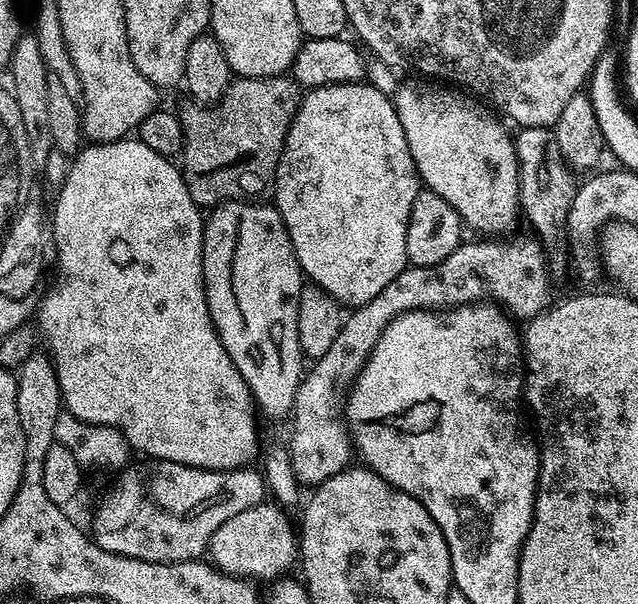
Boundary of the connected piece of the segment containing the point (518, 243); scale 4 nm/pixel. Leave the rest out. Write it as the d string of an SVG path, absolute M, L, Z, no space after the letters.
M481 237L476 240L478 243L469 243L469 241L462 242L461 246L449 254L446 259L439 261L439 265L427 265L426 267L414 267L412 265L406 266L404 271L399 273L399 277L395 277L395 281L391 281L391 285L387 285L387 289L383 289L383 293L379 293L376 297L371 297L371 301L367 301L361 307L354 307L344 316L341 328L339 329L339 337L335 337L335 341L331 344L331 349L327 349L327 353L323 353L323 357L319 357L312 364L313 367L304 372L301 380L301 386L297 388L297 396L293 402L295 408L295 414L293 419L293 436L287 439L287 446L289 448L289 462L293 464L293 471L297 474L298 483L304 485L309 489L316 489L320 483L327 481L331 477L335 477L335 473L344 471L346 467L350 466L351 460L354 458L355 448L351 442L351 436L349 434L349 428L346 420L343 418L343 397L348 396L350 387L353 386L355 380L357 380L357 374L363 369L363 365L369 360L369 354L373 352L373 347L379 341L379 337L383 333L383 329L387 329L387 325L397 315L402 315L408 311L424 311L426 309L452 309L454 307L465 307L469 303L481 303L482 301L488 301L490 304L496 305L498 308L504 309L514 320L528 321L533 319L540 311L545 310L550 306L551 298L549 294L552 293L553 287L549 284L549 278L551 278L550 272L547 270L547 260L545 258L545 252L536 238L530 237L530 239L513 239L509 240L509 237Z

